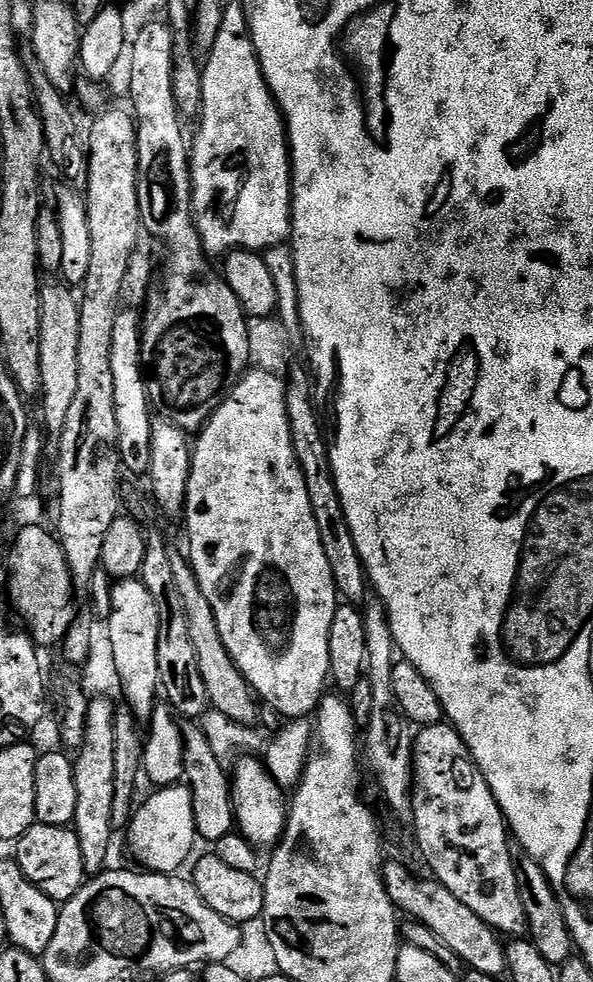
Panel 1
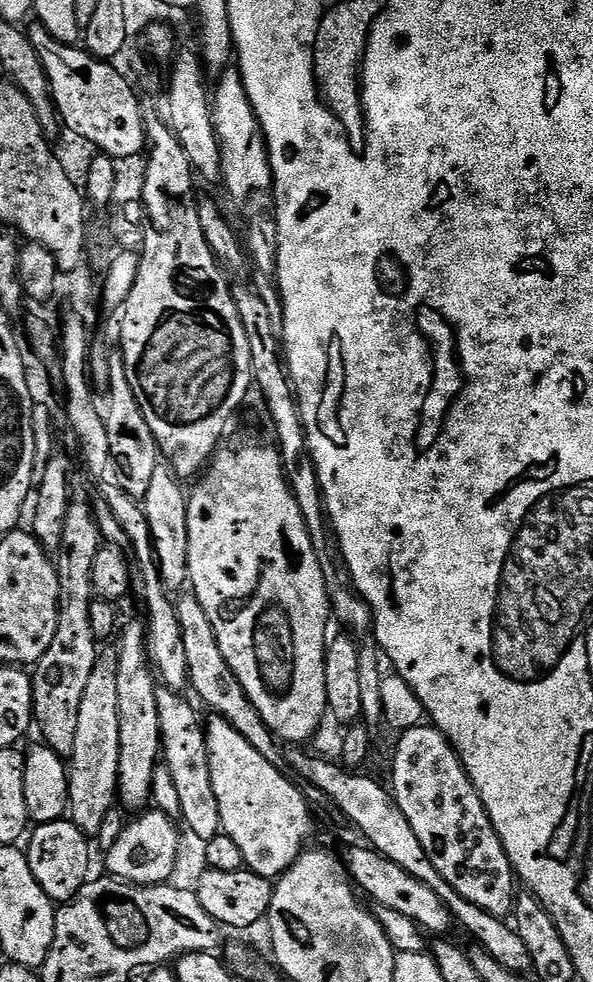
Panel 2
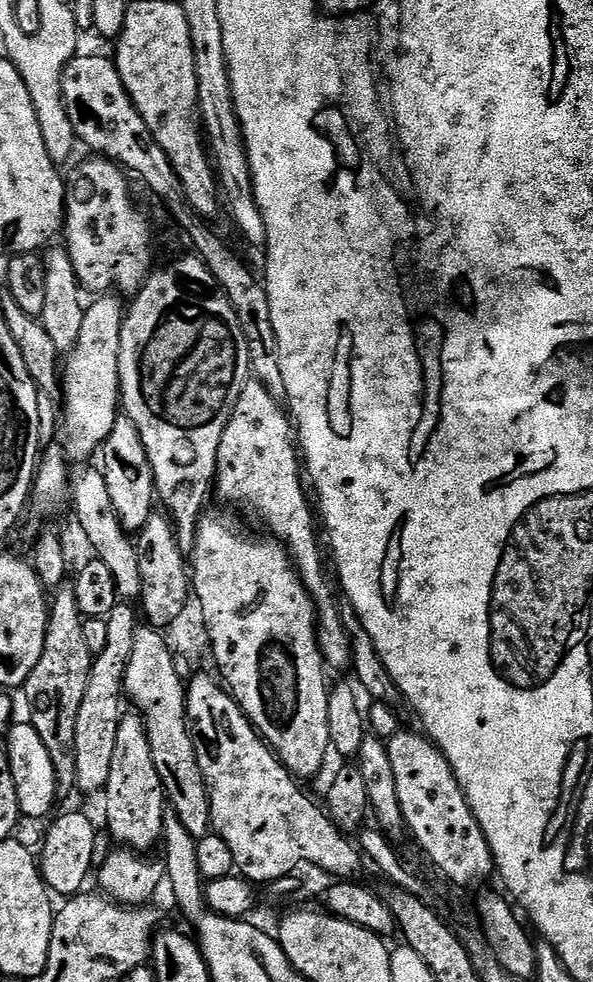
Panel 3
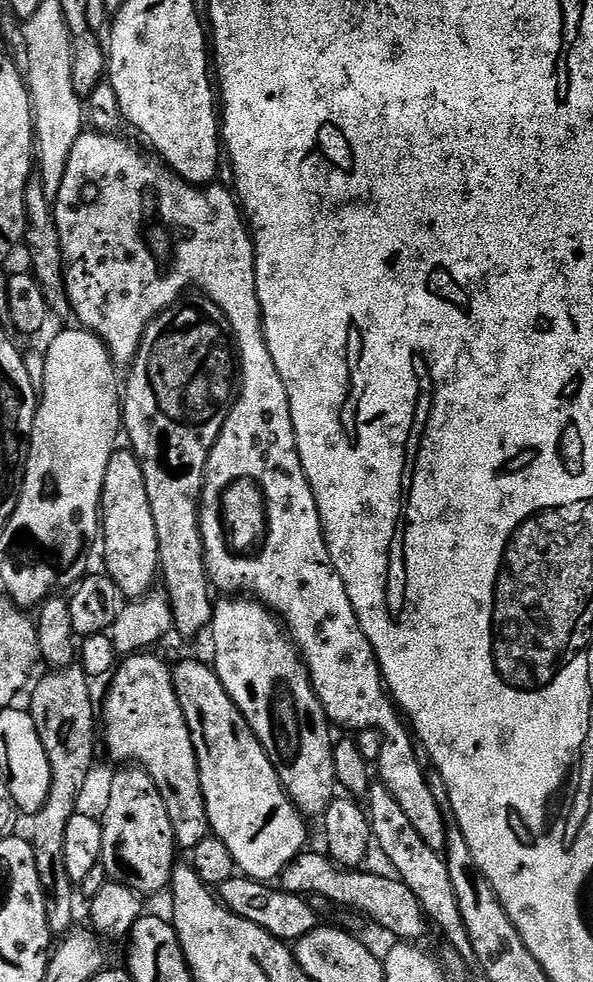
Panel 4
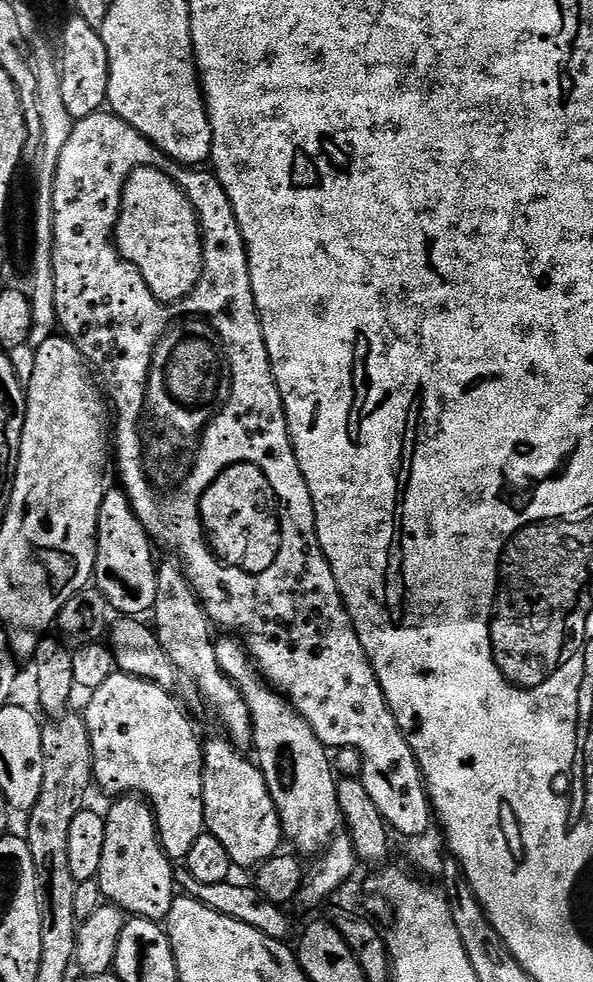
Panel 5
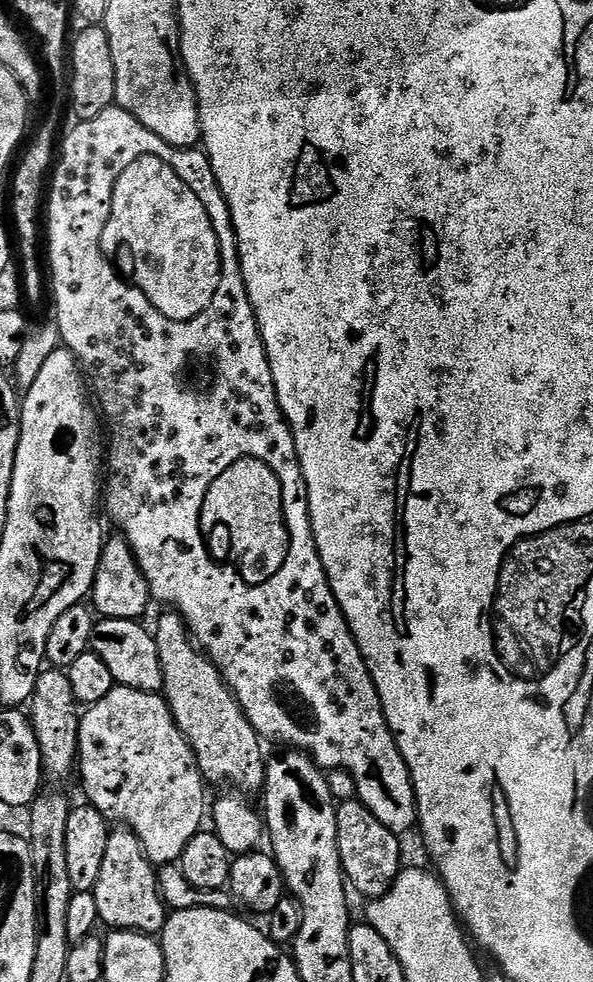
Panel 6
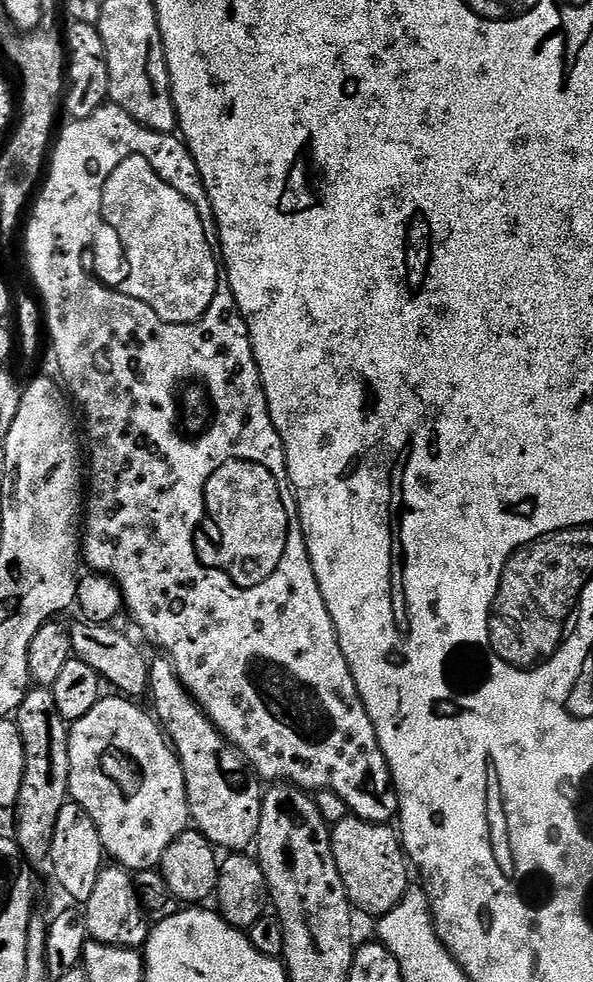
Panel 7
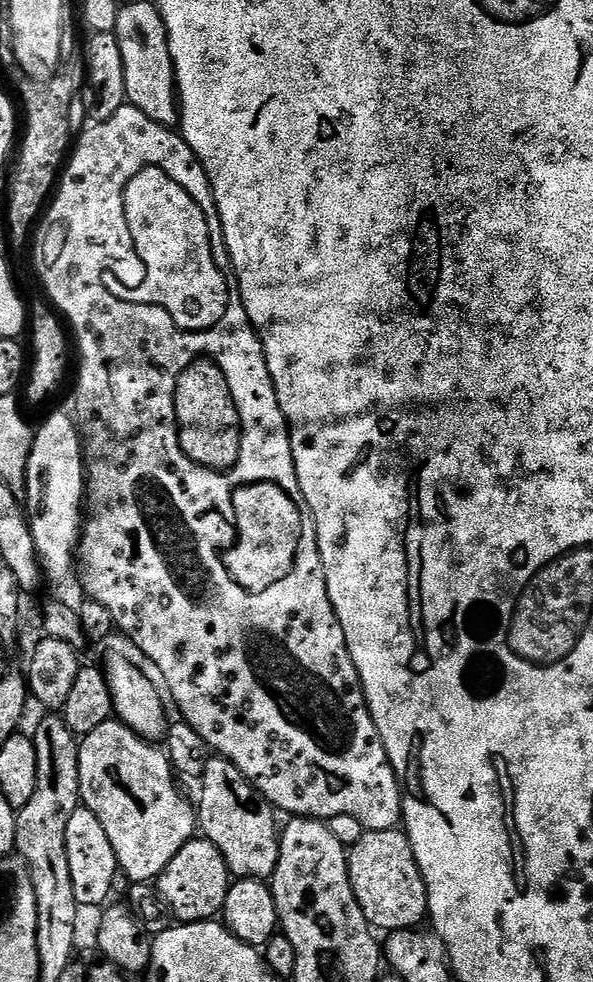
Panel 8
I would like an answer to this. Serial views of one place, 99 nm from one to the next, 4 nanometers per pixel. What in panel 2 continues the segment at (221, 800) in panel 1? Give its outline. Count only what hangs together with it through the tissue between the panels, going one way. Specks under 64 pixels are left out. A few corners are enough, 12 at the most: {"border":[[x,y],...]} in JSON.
{"border":[[156,689],[162,762],[200,842],[221,835],[201,713]]}

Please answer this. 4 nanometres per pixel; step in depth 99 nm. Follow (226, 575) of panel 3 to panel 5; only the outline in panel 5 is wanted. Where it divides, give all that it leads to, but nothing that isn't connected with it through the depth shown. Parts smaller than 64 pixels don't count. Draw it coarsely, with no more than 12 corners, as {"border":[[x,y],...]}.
{"border":[[236,638],[218,666],[287,843],[319,854],[342,828],[329,749]]}

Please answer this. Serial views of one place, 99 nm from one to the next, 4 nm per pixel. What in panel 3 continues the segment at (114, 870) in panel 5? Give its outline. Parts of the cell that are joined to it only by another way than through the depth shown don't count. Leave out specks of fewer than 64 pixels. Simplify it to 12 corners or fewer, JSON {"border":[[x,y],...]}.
{"border":[[144,717],[120,719],[102,799],[117,845],[163,841],[164,783]]}

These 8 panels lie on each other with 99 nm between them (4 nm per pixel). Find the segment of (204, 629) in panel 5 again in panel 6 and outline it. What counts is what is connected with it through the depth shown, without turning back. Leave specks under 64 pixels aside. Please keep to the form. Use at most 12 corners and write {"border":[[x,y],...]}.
{"border":[[180,613],[154,627],[162,695],[205,781],[264,787],[262,738]]}

